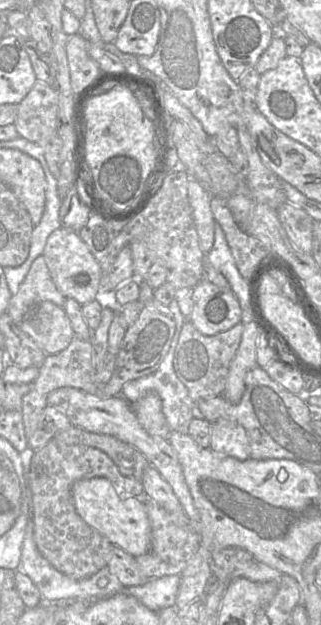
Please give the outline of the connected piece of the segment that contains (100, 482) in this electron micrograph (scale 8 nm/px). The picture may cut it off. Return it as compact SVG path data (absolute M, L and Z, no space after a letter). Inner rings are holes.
M91 478L76 481L72 499L78 515L92 528L115 545L134 557L147 553L151 547L151 524L145 500L123 497L106 478Z

